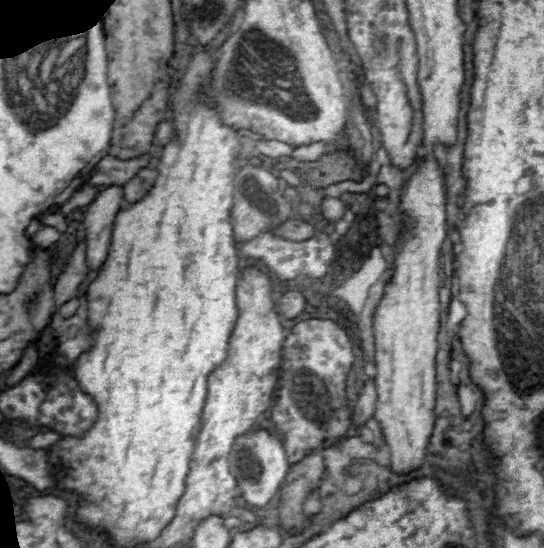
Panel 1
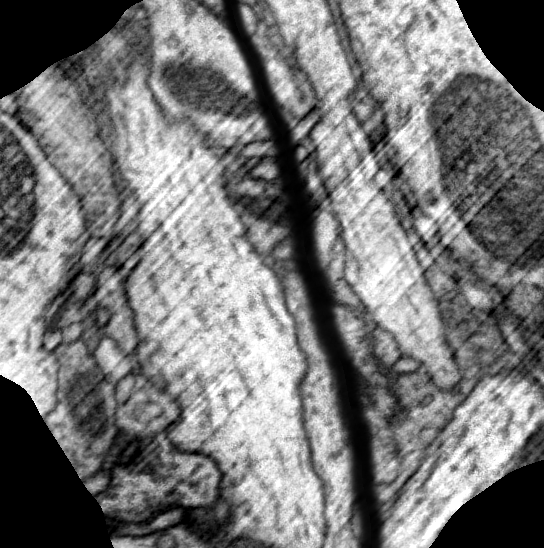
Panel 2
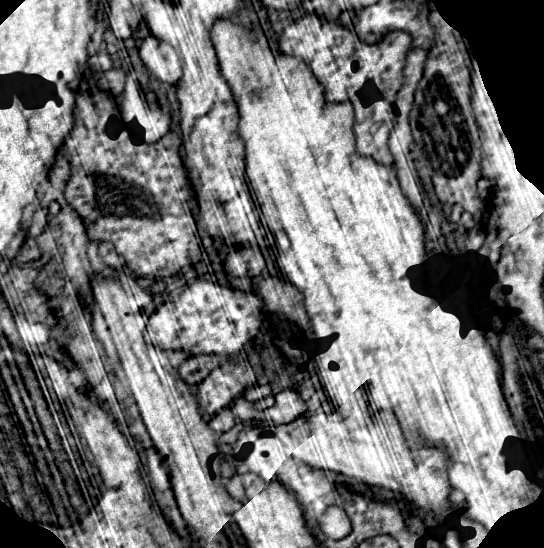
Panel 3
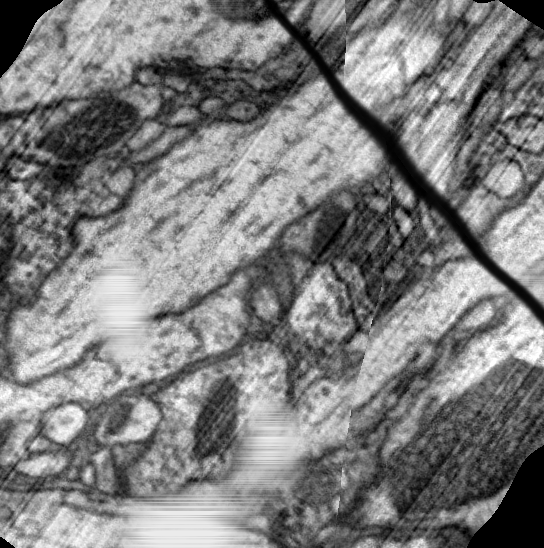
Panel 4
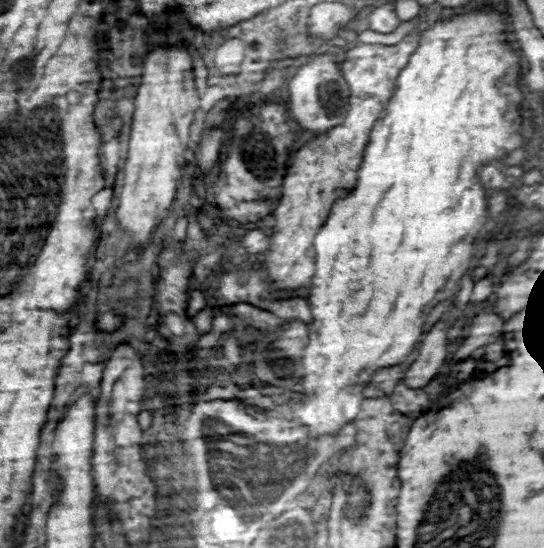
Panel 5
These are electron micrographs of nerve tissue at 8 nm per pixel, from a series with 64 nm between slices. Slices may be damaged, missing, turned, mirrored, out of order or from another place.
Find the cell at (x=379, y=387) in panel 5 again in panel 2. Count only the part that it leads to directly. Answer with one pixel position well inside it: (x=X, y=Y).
(x=127, y=252)

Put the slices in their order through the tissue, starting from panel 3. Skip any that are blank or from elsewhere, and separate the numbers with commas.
3, 4, 2, 1, 5

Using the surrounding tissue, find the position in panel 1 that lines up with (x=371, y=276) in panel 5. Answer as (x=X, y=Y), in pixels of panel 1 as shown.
(x=174, y=289)

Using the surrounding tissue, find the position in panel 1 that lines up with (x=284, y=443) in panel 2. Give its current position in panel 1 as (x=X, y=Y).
(x=171, y=422)

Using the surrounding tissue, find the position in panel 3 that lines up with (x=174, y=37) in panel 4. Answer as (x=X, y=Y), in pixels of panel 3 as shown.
(x=513, y=221)

